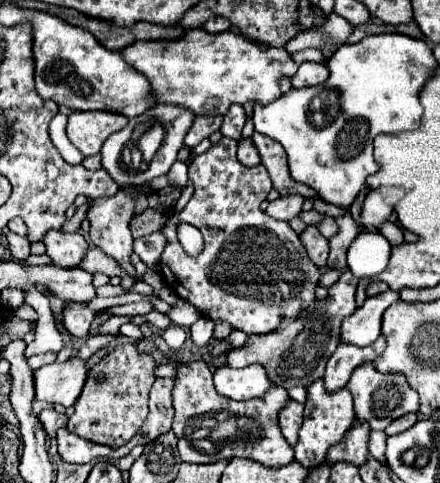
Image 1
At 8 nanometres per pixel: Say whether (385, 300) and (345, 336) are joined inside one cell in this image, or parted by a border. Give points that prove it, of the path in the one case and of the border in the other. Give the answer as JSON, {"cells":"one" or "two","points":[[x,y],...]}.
{"cells":"one","points":[[366,323]]}

